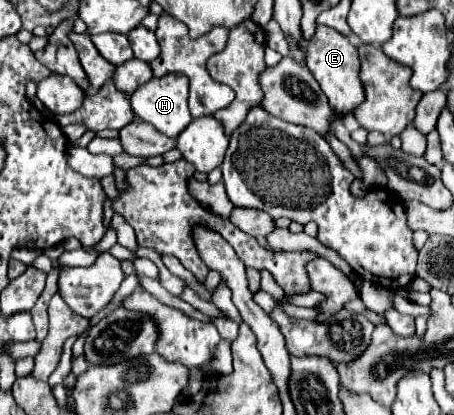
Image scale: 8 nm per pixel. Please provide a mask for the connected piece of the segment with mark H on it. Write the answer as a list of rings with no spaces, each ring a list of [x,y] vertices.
[[[164,75],[164,77],[154,77],[144,87],[138,87],[136,93],[130,97],[134,115],[142,121],[148,121],[156,127],[156,131],[176,139],[180,131],[192,121],[192,115],[188,111],[188,77],[186,75]]]

